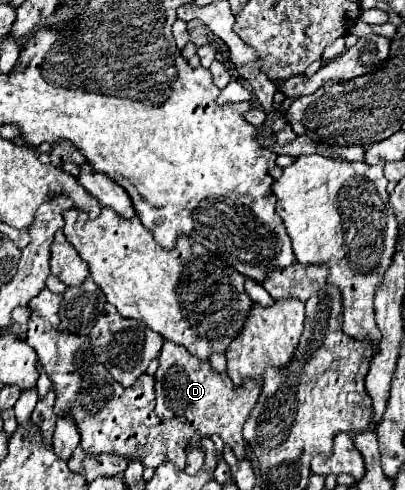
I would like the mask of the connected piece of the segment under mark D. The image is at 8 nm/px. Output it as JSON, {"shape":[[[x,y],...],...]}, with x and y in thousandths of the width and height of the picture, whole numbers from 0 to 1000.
{"shape":[[[405,698],[400,722],[390,727],[390,759],[385,759],[385,845],[420,853],[459,853],[489,894],[469,906],[464,918],[464,943],[459,963],[484,967],[489,955],[504,943],[504,927],[489,910],[489,898],[509,886],[538,886],[553,906],[563,906],[588,935],[602,935],[602,894],[598,894],[598,865],[607,861],[612,845],[622,841],[632,816],[642,808],[642,780],[627,771],[607,771],[593,788],[573,784],[563,763],[533,759],[514,735],[494,735],[484,727],[469,727],[454,706],[440,706],[430,698]]]}

